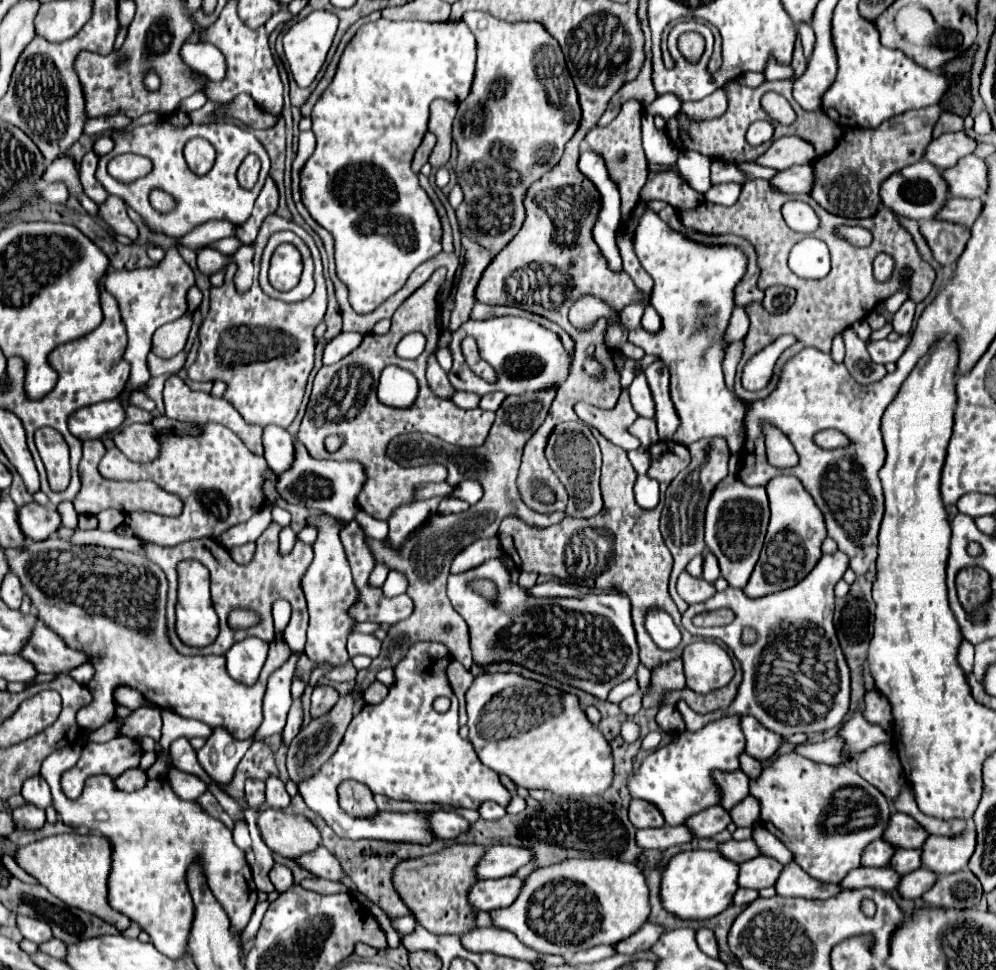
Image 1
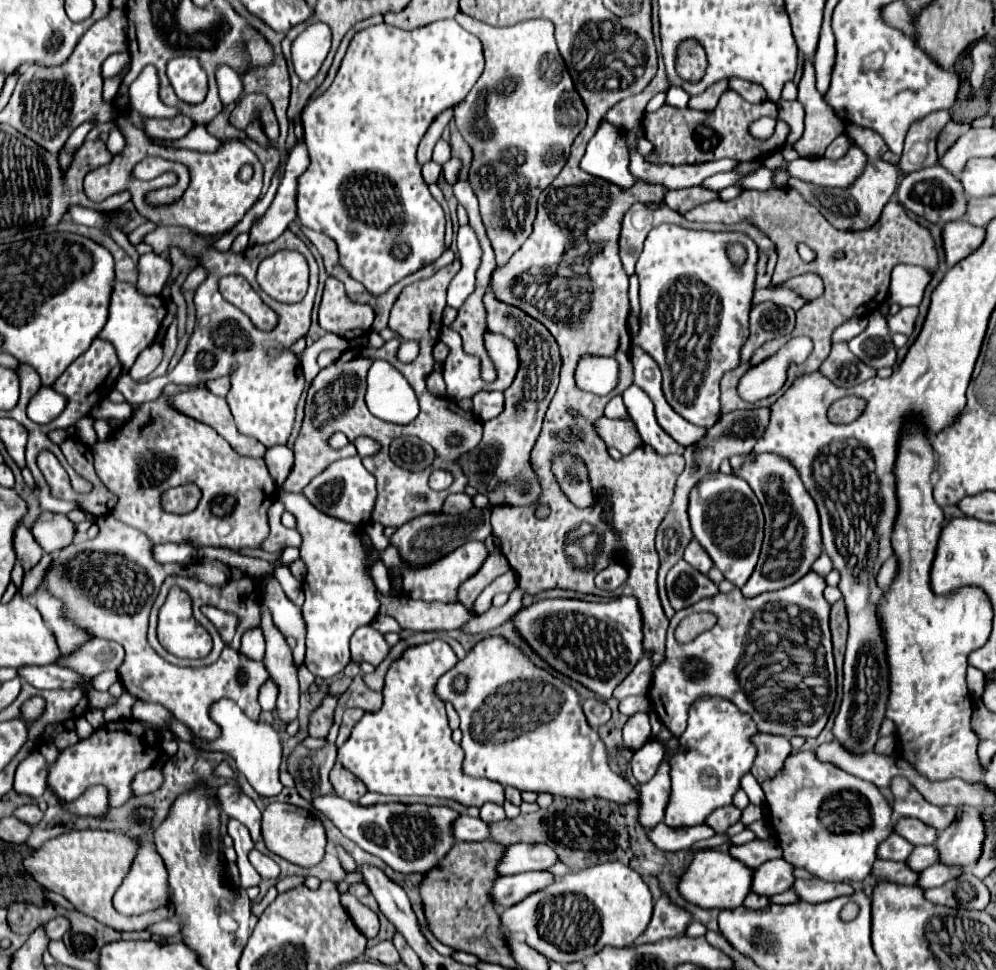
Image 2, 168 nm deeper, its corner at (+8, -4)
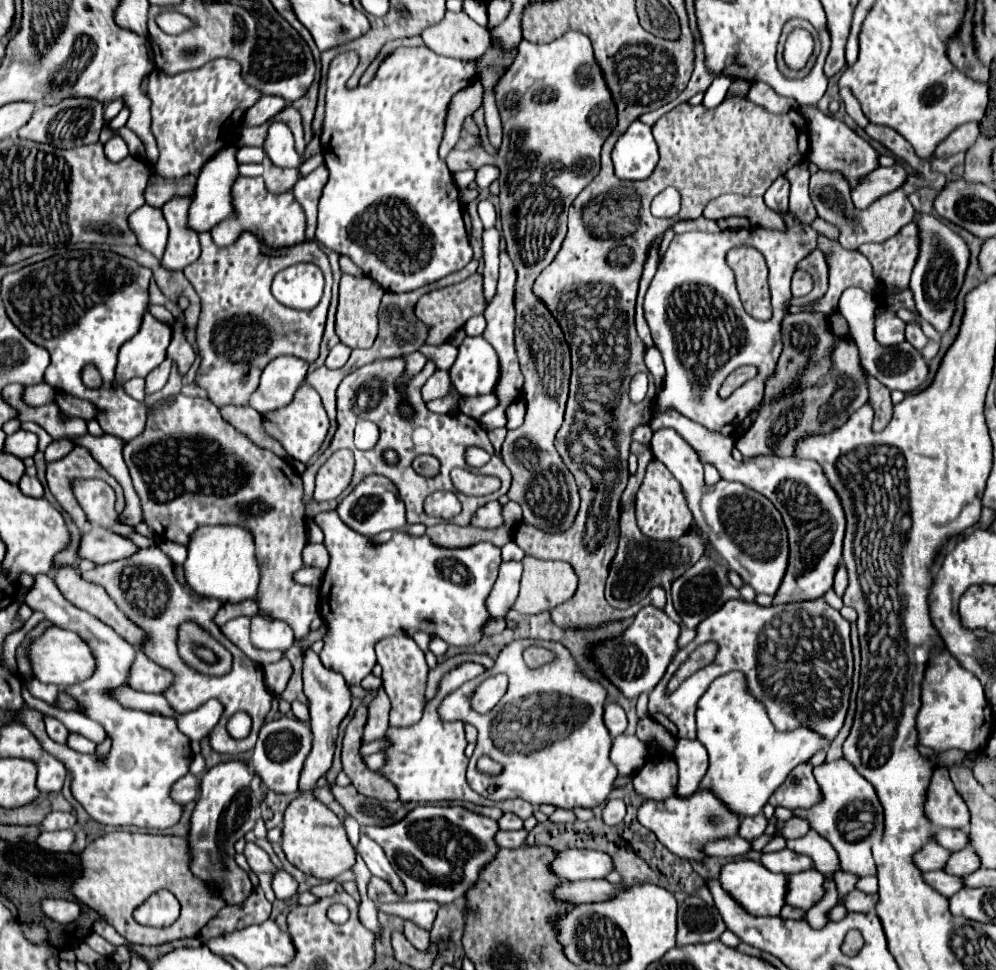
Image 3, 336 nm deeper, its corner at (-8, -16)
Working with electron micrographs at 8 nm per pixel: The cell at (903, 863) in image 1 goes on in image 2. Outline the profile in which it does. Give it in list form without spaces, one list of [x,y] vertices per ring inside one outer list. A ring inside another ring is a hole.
[[[916,846],[912,850],[912,854],[908,856],[906,864],[914,870],[914,872],[922,872],[924,868],[936,864],[938,856],[936,856],[936,848],[934,846]]]

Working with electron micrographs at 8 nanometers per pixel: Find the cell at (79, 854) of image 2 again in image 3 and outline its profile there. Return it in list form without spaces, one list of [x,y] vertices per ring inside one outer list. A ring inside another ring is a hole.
[[[110,832],[102,838],[96,838],[94,842],[90,842],[86,846],[86,850],[80,854],[82,858],[82,874],[74,880],[72,892],[74,896],[84,902],[86,906],[90,906],[92,910],[96,910],[106,922],[110,922],[126,940],[130,940],[132,944],[166,944],[178,938],[194,938],[200,934],[200,930],[208,924],[208,920],[212,920],[226,904],[220,898],[220,894],[204,880],[200,880],[198,876],[194,876],[190,872],[190,850],[188,850],[188,840],[180,838],[180,836],[154,836],[154,834],[138,834],[138,832]],[[158,890],[170,890],[174,892],[174,896],[178,898],[182,912],[180,918],[168,926],[168,928],[152,928],[152,926],[140,926],[132,912],[154,892]]]

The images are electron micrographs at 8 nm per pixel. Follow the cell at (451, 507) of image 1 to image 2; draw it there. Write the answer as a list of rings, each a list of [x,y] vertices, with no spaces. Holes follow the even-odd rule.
[[[450,494],[444,500],[442,512],[444,514],[462,514],[462,512],[466,512],[470,508],[472,508],[472,498],[468,494]]]

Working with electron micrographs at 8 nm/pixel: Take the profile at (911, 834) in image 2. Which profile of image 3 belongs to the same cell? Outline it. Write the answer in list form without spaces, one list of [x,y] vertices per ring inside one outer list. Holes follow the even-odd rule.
[[[942,828],[936,832],[936,842],[952,852],[956,850],[962,850],[968,846],[968,834],[964,830],[948,830],[948,828]]]

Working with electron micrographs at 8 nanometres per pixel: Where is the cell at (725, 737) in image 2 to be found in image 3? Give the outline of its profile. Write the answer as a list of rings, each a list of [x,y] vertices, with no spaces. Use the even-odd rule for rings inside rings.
[[[728,672],[710,684],[697,704],[696,727],[697,740],[710,754],[710,768],[700,786],[714,790],[732,812],[740,812],[742,816],[762,812],[768,798],[798,764],[808,762],[816,752],[830,746],[828,738],[806,726],[790,732],[776,732],[764,704],[750,694],[742,672]]]

